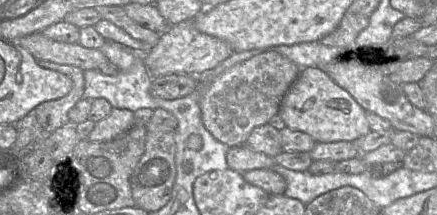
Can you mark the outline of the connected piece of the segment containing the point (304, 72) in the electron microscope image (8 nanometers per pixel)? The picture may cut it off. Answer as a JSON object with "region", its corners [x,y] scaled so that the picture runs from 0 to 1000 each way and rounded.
{"region":[[[723,312],[689,321],[682,363],[650,447],[636,535],[657,591],[707,623],[728,665],[808,660],[849,614],[835,507],[801,433]]]}

